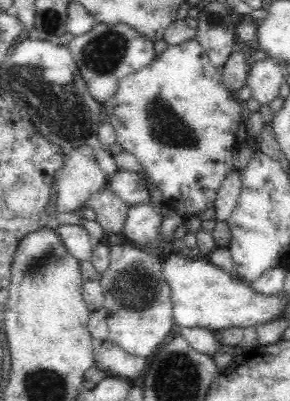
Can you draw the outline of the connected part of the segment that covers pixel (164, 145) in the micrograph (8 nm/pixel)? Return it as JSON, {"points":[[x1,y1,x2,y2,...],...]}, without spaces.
{"points":[[188,39,185,42,168,45,168,48,162,52,162,54,157,54,157,56,142,70,137,70,129,76,126,76,123,80,120,80,118,84,118,90,112,98,108,98,103,105,103,113,106,115,106,118,109,119,112,126,115,128,116,133,116,142,126,153,130,153,136,157,136,160,140,165,144,174,148,176,150,182,161,190,163,194,163,199,170,208,176,210,176,212,185,216,186,218,199,215,201,212,204,212,207,208,212,208,215,204,215,200,218,194,218,189,222,180,226,178,227,174,230,174,235,167,233,166,234,152,237,152,240,142,236,138,236,133,240,122,242,122,244,116,247,113,246,102,241,100,235,100,233,98,234,94,230,93,226,86,221,80,221,69,215,68,207,53,204,51,204,48,200,45,200,42,195,39]]}

